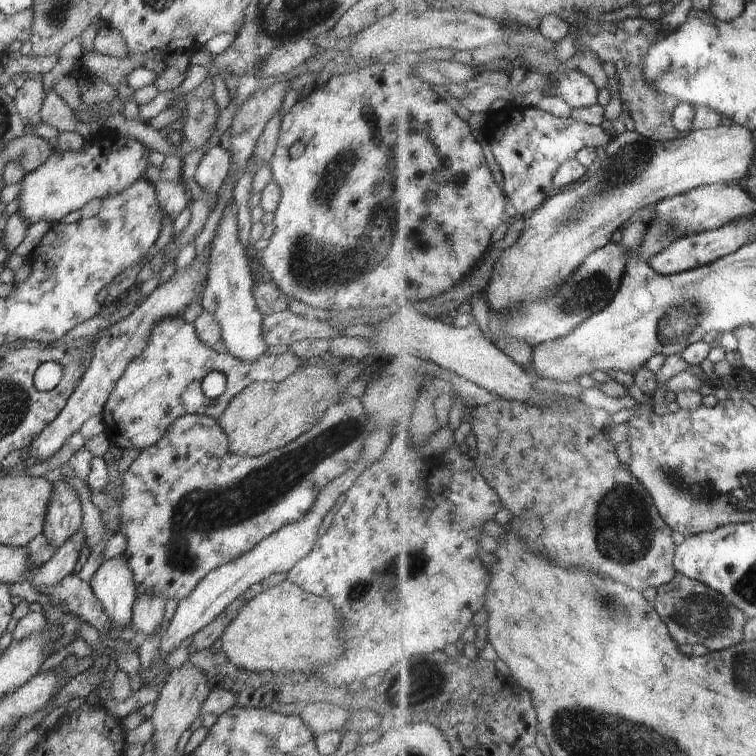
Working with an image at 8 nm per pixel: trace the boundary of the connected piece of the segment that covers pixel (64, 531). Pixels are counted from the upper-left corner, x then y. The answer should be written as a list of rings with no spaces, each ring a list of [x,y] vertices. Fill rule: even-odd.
[[[63,480],[53,484],[52,500],[45,514],[42,534],[56,550],[80,530],[83,524],[83,512],[80,498],[74,488],[70,488]]]

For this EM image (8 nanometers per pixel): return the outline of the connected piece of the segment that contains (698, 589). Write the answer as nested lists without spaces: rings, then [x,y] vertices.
[[[678,571],[676,578],[670,584],[662,586],[654,602],[664,622],[669,625],[672,637],[680,644],[700,646],[703,644],[710,652],[733,648],[744,643],[744,630],[749,618],[746,612],[732,606],[728,598],[720,592],[716,592],[686,574]]]

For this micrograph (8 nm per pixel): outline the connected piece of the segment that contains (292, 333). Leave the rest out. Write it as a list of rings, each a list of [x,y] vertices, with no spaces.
[[[289,309],[264,315],[262,320],[262,338],[266,346],[291,346],[295,342],[309,339],[334,340],[344,336],[342,329],[332,328],[314,318],[297,316]]]

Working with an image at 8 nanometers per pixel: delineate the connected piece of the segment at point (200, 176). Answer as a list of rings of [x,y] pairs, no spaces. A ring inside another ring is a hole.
[[[221,144],[204,153],[196,170],[196,182],[204,192],[218,193],[232,165],[231,152]]]

